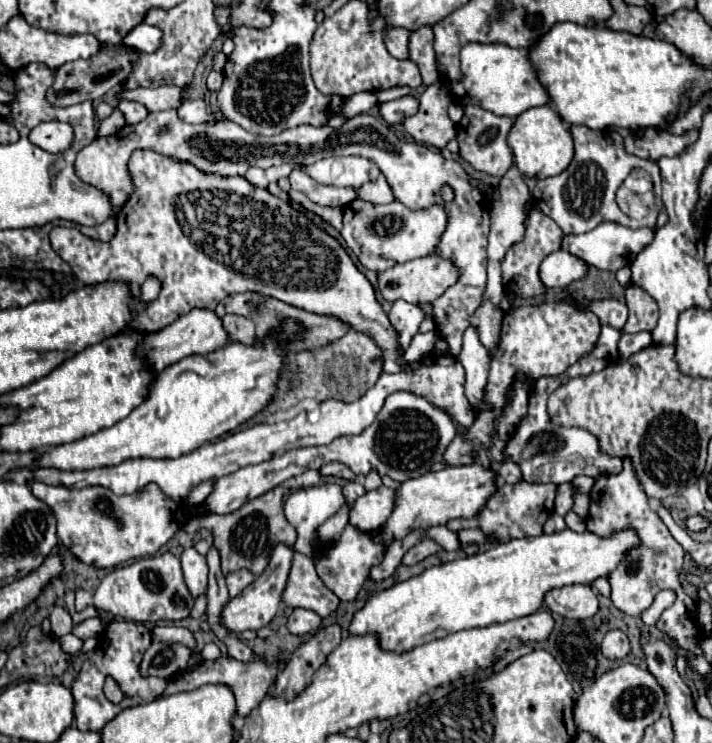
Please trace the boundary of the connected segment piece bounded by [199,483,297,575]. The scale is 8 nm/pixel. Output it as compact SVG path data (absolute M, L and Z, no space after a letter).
M283 483L283 485L267 491L265 495L247 501L235 513L227 513L227 515L205 513L199 517L201 525L207 527L213 535L213 547L221 555L223 575L229 575L229 573L239 571L243 567L253 571L253 575L261 575L269 563L269 557L271 557L275 545L285 543L287 547L293 549L297 533L295 533L295 527L285 519L283 507L281 507L283 495L287 491L289 491L289 487Z

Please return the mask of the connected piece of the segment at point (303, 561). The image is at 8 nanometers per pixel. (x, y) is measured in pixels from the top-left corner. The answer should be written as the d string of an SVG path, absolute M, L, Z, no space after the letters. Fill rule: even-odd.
M297 551L293 555L293 567L283 593L283 603L291 609L311 609L323 619L339 607L339 599L335 597L335 593L331 593L331 589L327 589L323 581L319 581L313 559Z

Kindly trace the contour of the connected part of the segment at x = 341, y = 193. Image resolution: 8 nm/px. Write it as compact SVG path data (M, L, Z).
M293 169L291 175L291 187L307 193L307 197L319 205L329 205L329 207L343 207L355 201L357 189L347 189L347 187L333 187L333 185L319 185L313 177L307 177L303 169Z

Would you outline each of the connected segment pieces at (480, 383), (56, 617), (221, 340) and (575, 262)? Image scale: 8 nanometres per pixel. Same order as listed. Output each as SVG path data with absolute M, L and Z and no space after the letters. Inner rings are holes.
M467 329L463 335L463 349L457 357L461 365L467 371L467 383L465 383L465 395L469 403L475 407L483 399L483 387L487 383L489 373L489 353L483 349L477 329Z
M55 607L49 619L51 619L51 631L53 631L53 635L61 637L61 635L67 635L67 633L71 633L73 619L71 619L69 611L65 611L63 607Z
M193 309L171 325L167 325L165 329L145 335L143 343L139 345L139 355L147 359L155 371L163 371L163 367L169 367L189 355L205 355L215 349L221 349L223 345L227 345L227 331L223 327L221 317L217 317L217 313L211 309Z
M555 251L545 257L541 263L539 277L545 283L545 287L565 287L571 281L577 281L585 275L587 263L579 261L579 257L567 253L567 251Z

